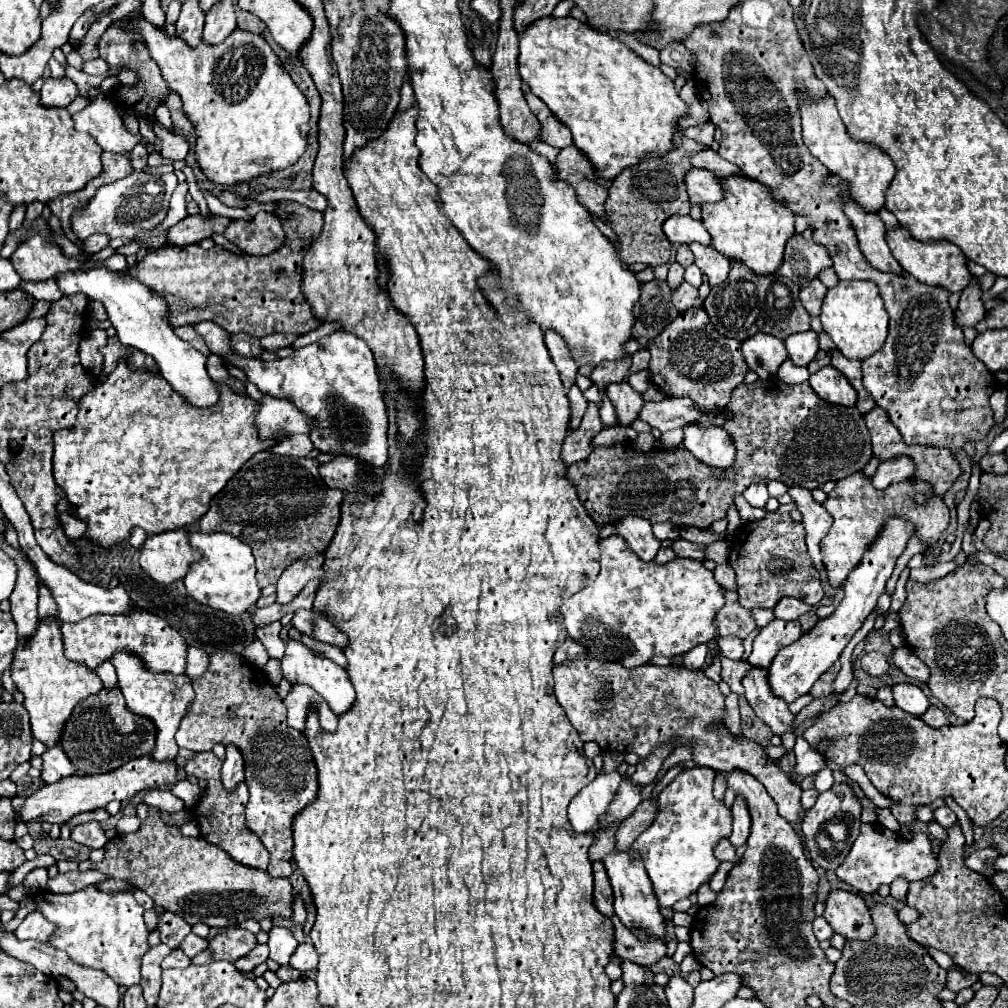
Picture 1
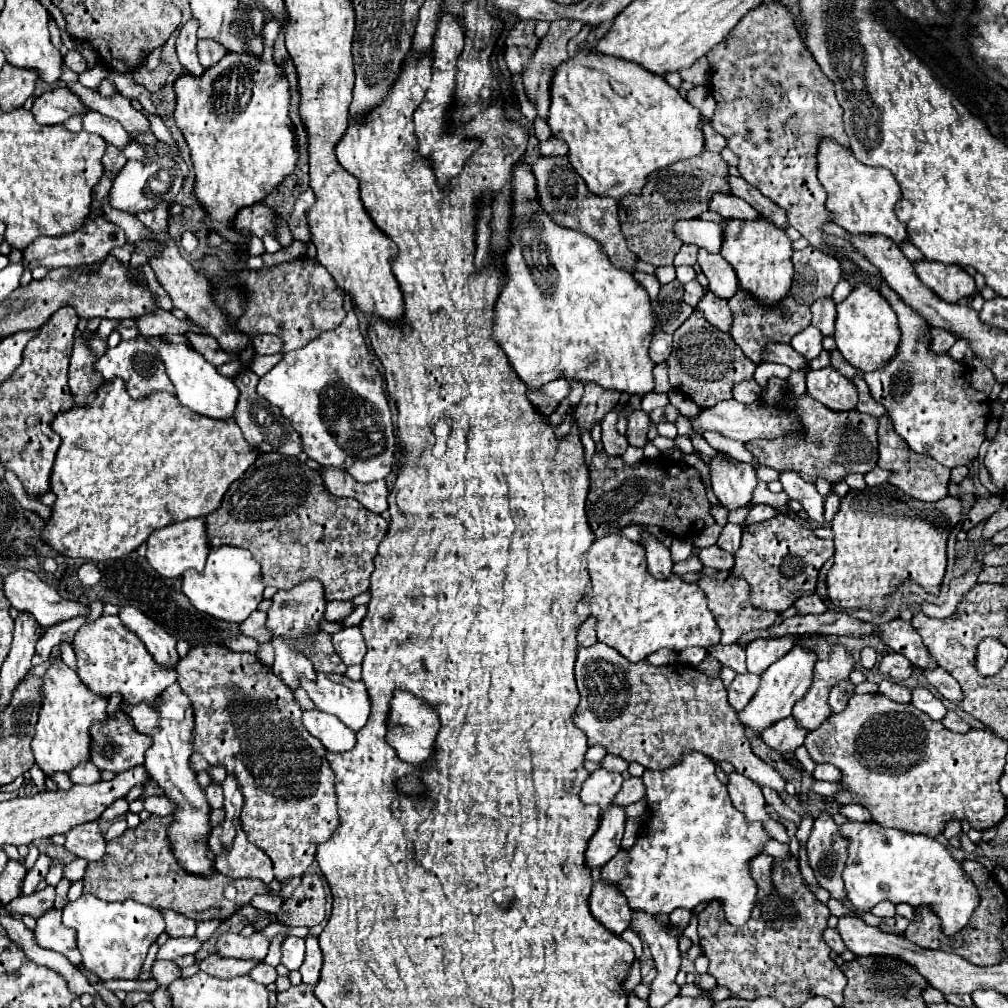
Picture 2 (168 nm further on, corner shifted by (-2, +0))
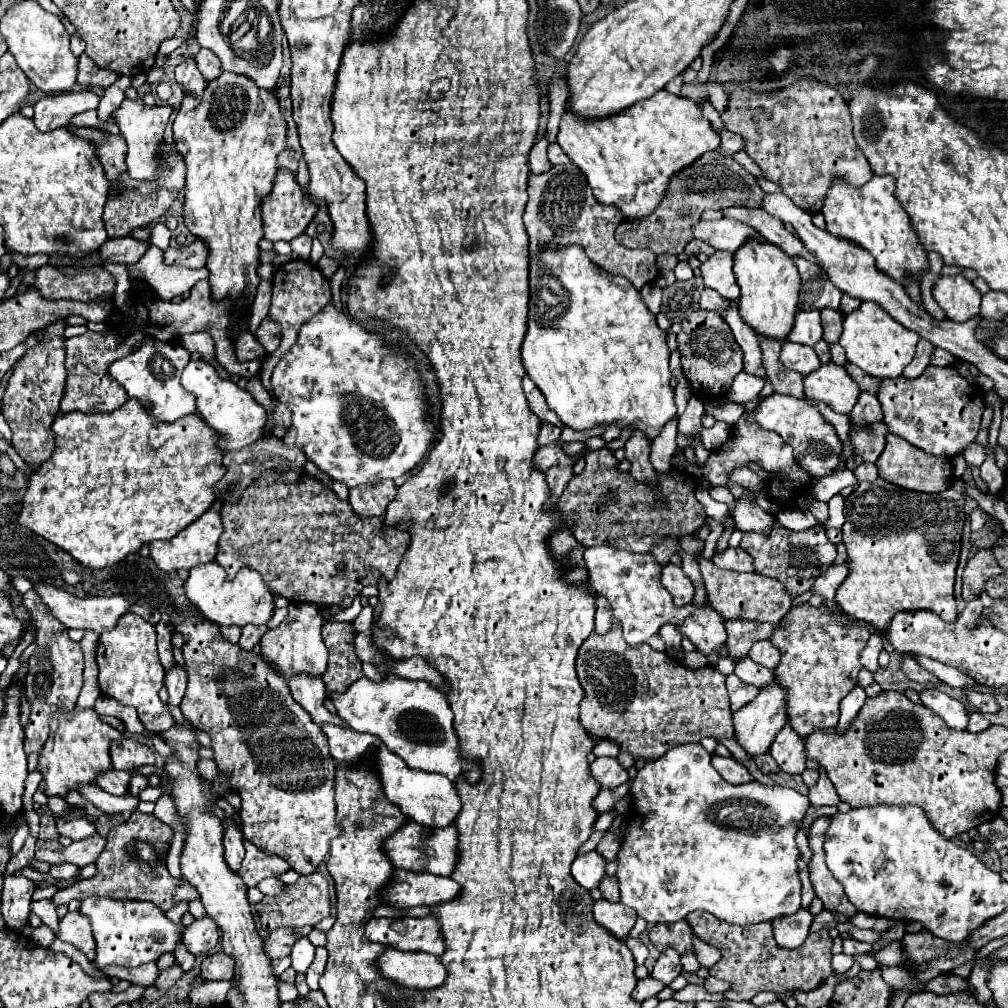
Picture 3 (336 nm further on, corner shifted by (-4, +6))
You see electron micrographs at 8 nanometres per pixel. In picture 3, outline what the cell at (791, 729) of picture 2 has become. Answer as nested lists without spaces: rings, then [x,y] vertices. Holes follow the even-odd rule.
[[[786,725],[776,741],[772,743],[770,755],[776,759],[778,767],[784,773],[790,775],[800,775],[806,769],[806,749],[804,749],[804,739],[790,727]]]

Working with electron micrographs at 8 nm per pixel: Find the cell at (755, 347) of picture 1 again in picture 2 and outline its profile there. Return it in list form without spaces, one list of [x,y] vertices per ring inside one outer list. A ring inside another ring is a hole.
[[[768,343],[762,351],[762,361],[770,361],[770,363],[782,363],[788,365],[790,369],[798,369],[802,367],[804,359],[800,353],[796,353],[790,345],[786,343]]]

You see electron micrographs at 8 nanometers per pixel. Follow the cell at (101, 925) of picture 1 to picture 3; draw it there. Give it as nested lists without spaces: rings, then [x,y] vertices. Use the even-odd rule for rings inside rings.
[[[88,897],[80,905],[80,913],[88,915],[96,939],[96,959],[94,963],[140,967],[150,961],[158,961],[164,953],[174,953],[178,943],[182,943],[182,933],[176,923],[172,923],[156,905],[148,901],[112,901],[100,897]]]

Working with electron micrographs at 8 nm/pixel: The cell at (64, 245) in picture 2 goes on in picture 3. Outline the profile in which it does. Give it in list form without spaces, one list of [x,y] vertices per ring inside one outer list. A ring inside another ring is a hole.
[[[116,237],[108,239],[106,245],[100,247],[100,255],[106,263],[124,263],[124,265],[136,265],[140,257],[146,253],[148,243],[138,241],[134,237]]]

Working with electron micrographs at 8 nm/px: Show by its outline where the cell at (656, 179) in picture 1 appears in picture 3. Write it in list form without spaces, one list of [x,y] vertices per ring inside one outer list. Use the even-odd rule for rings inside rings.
[[[712,151],[702,155],[688,169],[676,173],[676,177],[672,177],[668,193],[664,201],[658,205],[656,213],[652,213],[652,217],[644,217],[644,221],[622,221],[622,225],[616,229],[616,241],[628,249],[650,249],[656,255],[680,255],[692,239],[692,227],[700,221],[700,215],[706,209],[758,209],[762,207],[764,197],[766,193],[760,189],[758,179],[754,175],[750,175],[732,157]]]

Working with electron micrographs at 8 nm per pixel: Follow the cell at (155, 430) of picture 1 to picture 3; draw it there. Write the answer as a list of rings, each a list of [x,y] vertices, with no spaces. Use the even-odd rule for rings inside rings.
[[[128,399],[112,413],[64,413],[56,417],[52,431],[56,449],[50,459],[28,477],[18,523],[64,549],[90,569],[112,567],[154,539],[172,539],[210,509],[216,497],[214,483],[224,477],[224,467],[220,465],[222,451],[216,447],[218,437],[198,415],[174,423],[158,423],[140,401]]]

